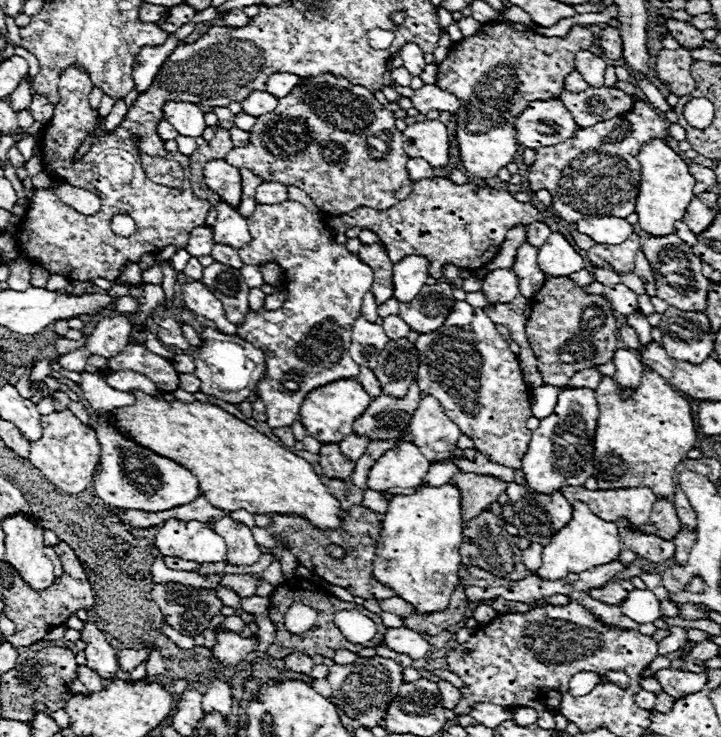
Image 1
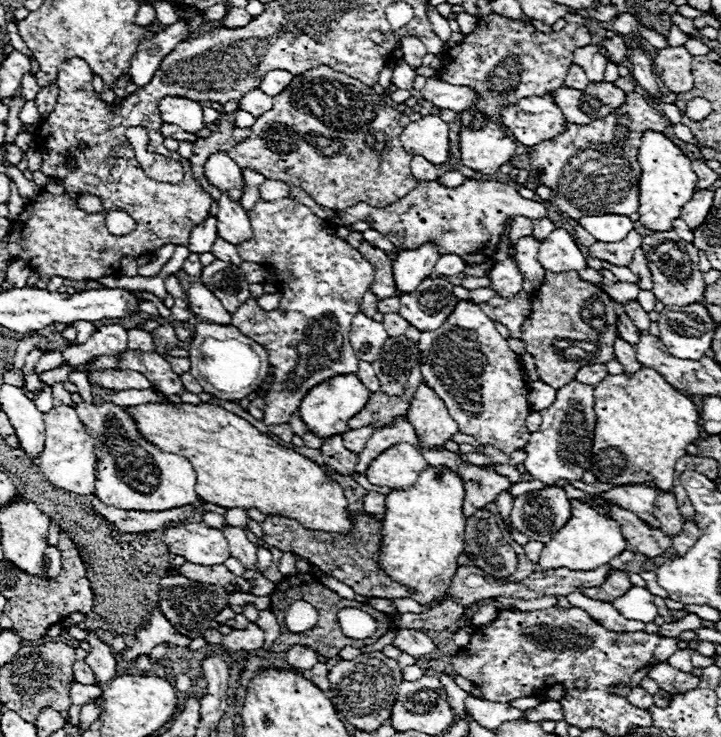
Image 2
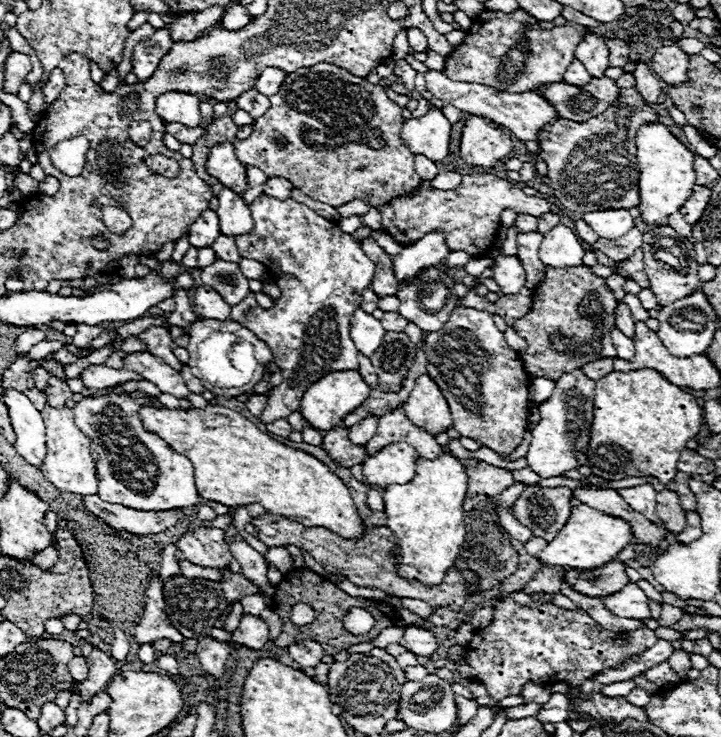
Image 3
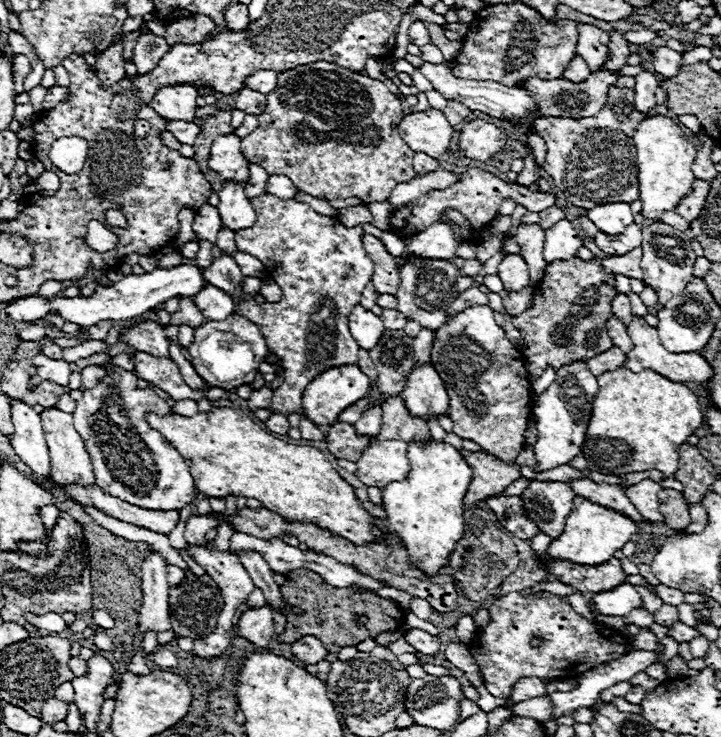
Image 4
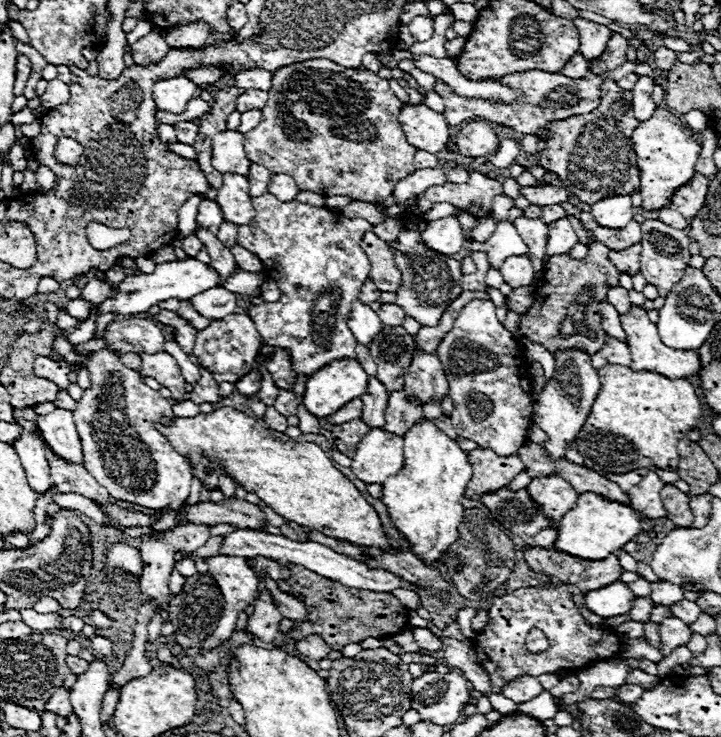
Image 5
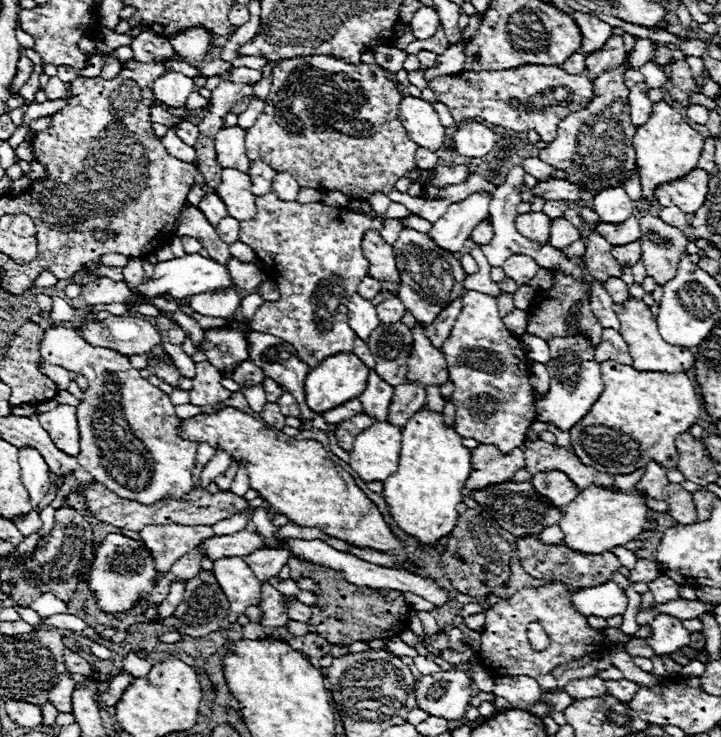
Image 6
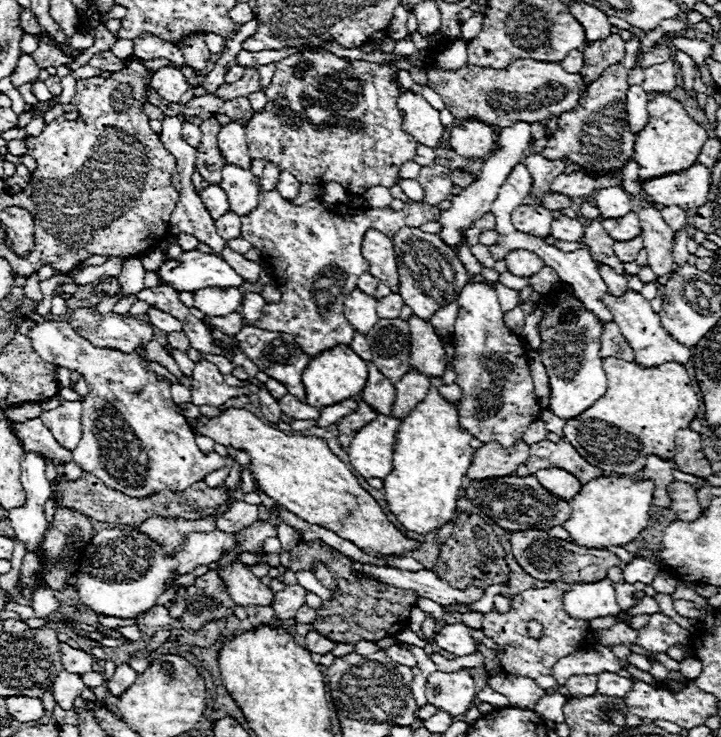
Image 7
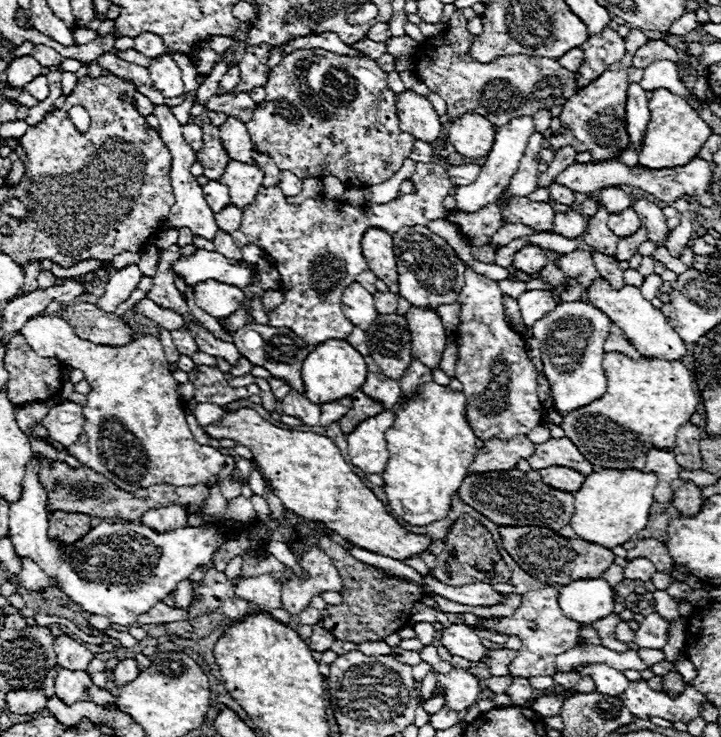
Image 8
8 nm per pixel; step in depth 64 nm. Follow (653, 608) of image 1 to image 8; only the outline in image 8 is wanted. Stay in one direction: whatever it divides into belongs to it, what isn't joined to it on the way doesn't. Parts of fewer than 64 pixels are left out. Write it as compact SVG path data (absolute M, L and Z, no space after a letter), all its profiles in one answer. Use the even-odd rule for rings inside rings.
M604 578L576 580L560 590L558 604L568 618L592 624L614 612L612 586Z

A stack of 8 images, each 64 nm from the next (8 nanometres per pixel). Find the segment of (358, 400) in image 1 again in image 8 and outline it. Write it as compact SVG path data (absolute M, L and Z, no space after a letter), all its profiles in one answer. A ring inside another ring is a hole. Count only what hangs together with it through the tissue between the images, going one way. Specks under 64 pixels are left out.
M328 340L314 348L304 360L302 380L306 388L306 398L318 406L346 398L362 388L366 382L366 362L360 352L356 352L346 340Z

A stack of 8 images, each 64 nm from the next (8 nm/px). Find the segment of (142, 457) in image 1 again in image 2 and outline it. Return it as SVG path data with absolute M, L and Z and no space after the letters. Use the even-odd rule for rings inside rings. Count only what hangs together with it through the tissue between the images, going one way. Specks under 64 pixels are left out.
M82 402L76 406L76 412L96 440L96 498L100 502L124 510L162 512L176 506L194 504L200 498L196 494L196 474L188 460L176 454L160 452L154 444L146 442L124 408L114 404L94 406Z

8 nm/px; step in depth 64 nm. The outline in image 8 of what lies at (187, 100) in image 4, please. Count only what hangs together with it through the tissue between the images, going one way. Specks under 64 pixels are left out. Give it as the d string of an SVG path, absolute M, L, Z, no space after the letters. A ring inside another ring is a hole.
M170 56L152 58L152 66L148 70L150 70L154 88L164 98L178 98L180 94L184 94L184 82L180 76L180 68Z

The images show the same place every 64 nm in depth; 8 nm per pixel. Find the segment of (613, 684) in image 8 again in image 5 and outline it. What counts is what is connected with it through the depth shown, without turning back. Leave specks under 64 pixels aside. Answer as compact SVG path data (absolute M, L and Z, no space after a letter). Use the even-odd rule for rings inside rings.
M624 684L620 688L620 692L618 692L618 700L626 702L626 704L634 704L642 694L644 694L644 690L640 686L636 686L636 684Z

